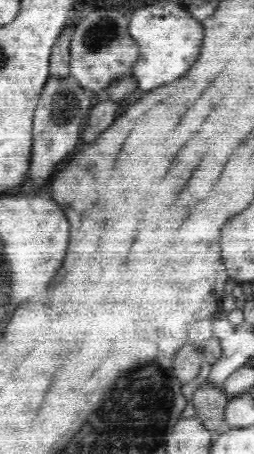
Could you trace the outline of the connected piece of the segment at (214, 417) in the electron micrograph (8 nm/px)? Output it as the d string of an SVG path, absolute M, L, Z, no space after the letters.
M202 383L194 392L192 399L194 416L214 435L224 433L232 429L224 417L224 410L229 400L230 398L219 388Z

